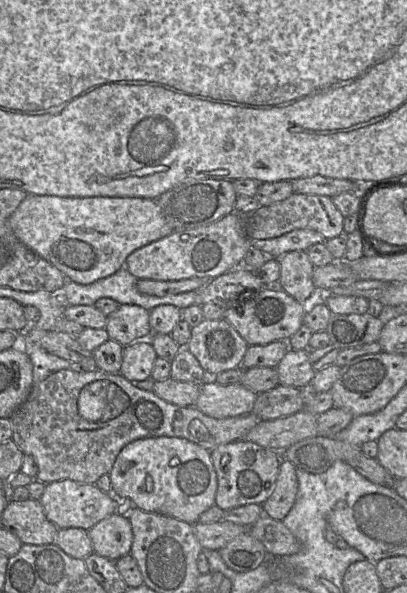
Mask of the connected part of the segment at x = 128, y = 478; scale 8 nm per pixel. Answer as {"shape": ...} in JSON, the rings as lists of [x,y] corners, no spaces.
{"shape":[[[149,437],[135,440],[121,450],[108,475],[111,479],[111,493],[121,502],[127,502],[140,510],[170,516],[186,523],[196,524],[201,514],[216,502],[218,482],[211,453],[184,438]]]}

